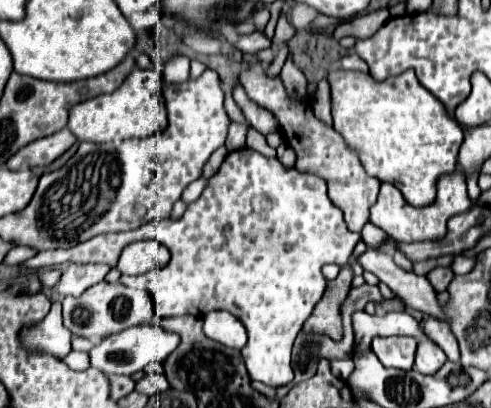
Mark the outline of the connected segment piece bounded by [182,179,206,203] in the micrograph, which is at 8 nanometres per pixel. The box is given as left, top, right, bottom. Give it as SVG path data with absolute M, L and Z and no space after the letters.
M198 179L196 183L192 183L192 185L182 193L182 201L184 201L184 203L192 203L192 201L196 201L196 199L202 195L204 187L206 187L204 179Z

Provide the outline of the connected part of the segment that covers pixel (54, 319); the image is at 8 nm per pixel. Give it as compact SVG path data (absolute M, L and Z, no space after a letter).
M54 301L46 319L40 325L24 331L22 343L26 345L28 351L42 351L58 359L64 359L70 353L72 333L62 325L60 311L62 311L62 301Z

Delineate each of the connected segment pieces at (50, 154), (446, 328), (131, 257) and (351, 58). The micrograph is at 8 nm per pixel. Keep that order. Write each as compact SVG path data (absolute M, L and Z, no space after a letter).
M62 129L60 133L54 133L46 139L38 139L34 143L26 145L16 155L13 155L6 165L12 171L32 169L32 167L48 167L60 155L64 155L74 143L76 143L74 133L70 133L70 129Z
M428 317L428 321L424 323L424 333L446 353L446 357L450 361L460 361L458 341L456 341L454 333L450 331L450 325L446 325L444 321L438 321L434 317Z
M136 241L124 247L116 269L122 275L142 275L152 269L160 269L170 261L168 249L158 241Z
M350 53L346 55L344 59L340 59L340 69L344 71L362 71L362 73L368 73L368 65L356 57L356 53Z

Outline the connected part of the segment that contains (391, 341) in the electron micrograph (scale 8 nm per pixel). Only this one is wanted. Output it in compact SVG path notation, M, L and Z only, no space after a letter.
M374 337L372 351L385 367L410 371L414 365L416 341L412 337Z

